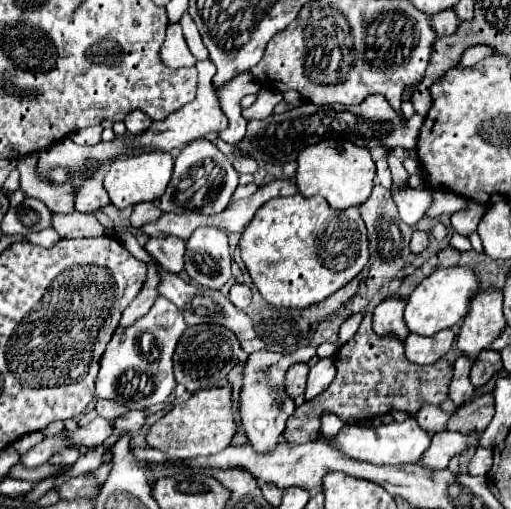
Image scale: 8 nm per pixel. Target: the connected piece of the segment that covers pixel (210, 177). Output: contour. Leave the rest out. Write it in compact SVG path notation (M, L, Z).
M209 139L193 141L185 145L175 157L175 171L169 181L169 187L161 199L153 201L153 205L159 207L163 213L197 211L213 215L227 207L233 191L237 189L237 183L239 183L237 171L233 169L229 157L223 155L215 143L211 143Z

